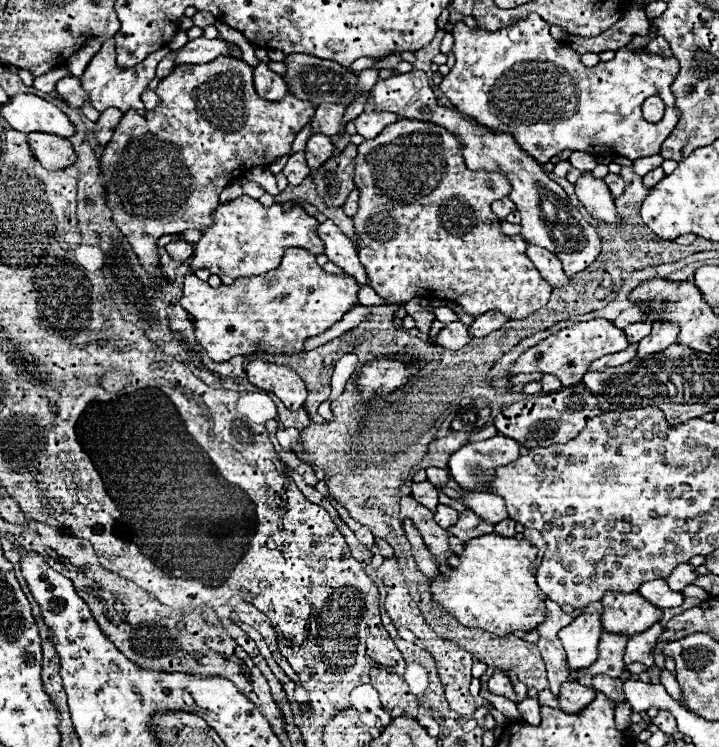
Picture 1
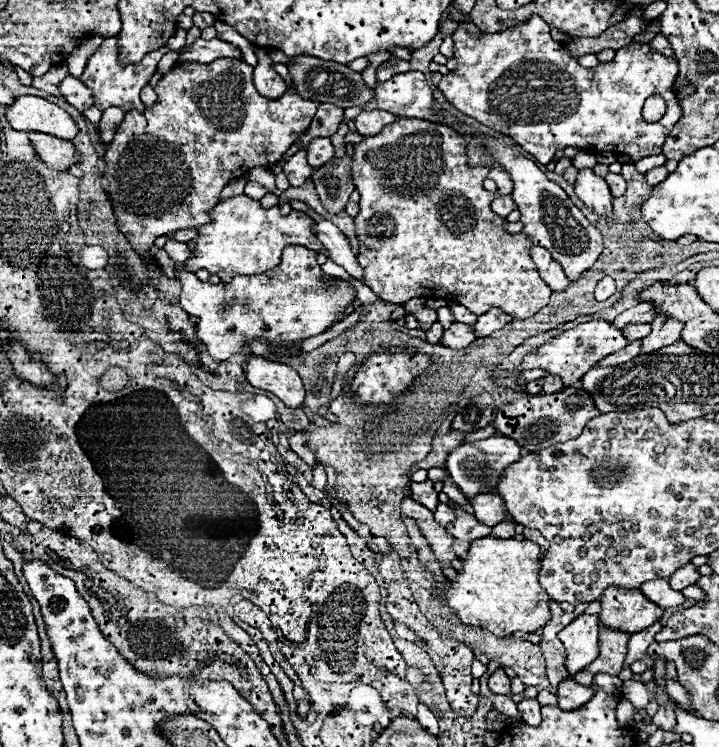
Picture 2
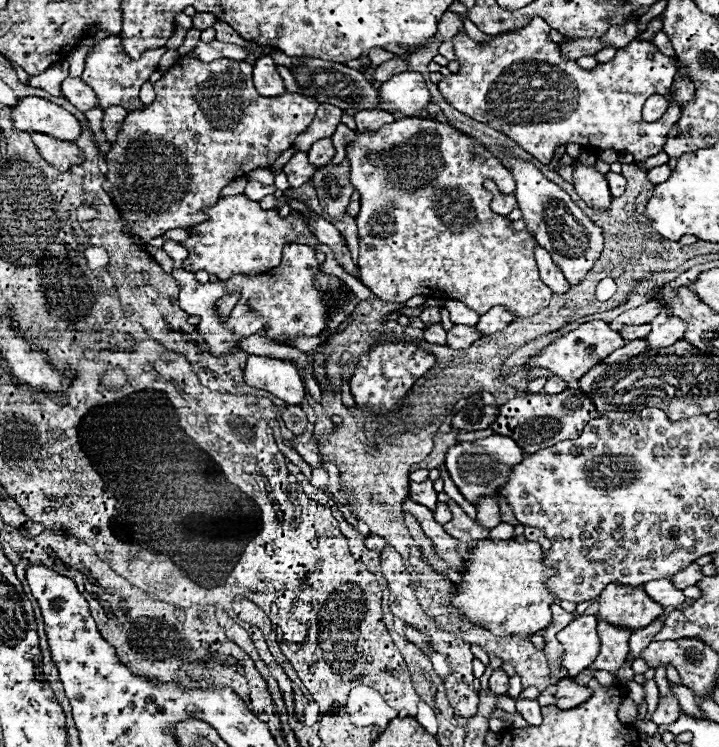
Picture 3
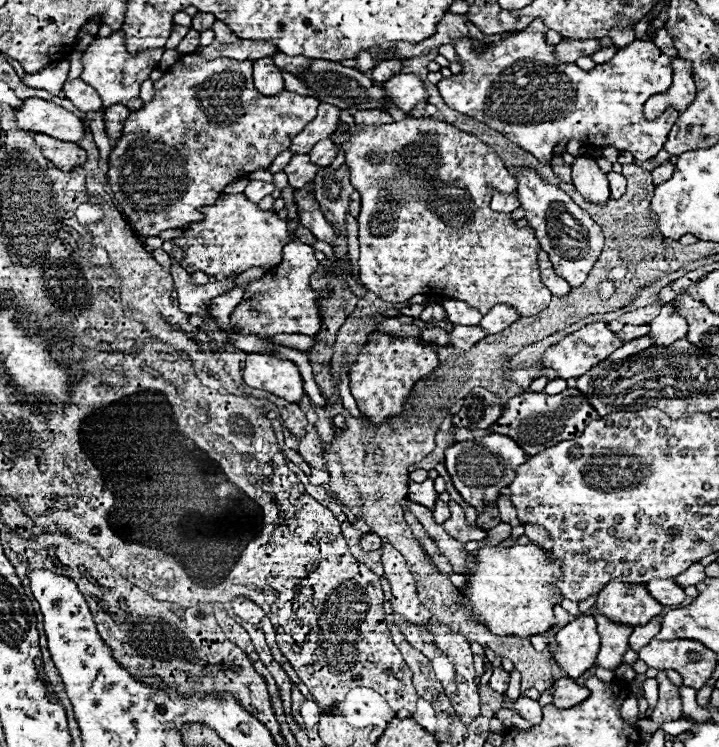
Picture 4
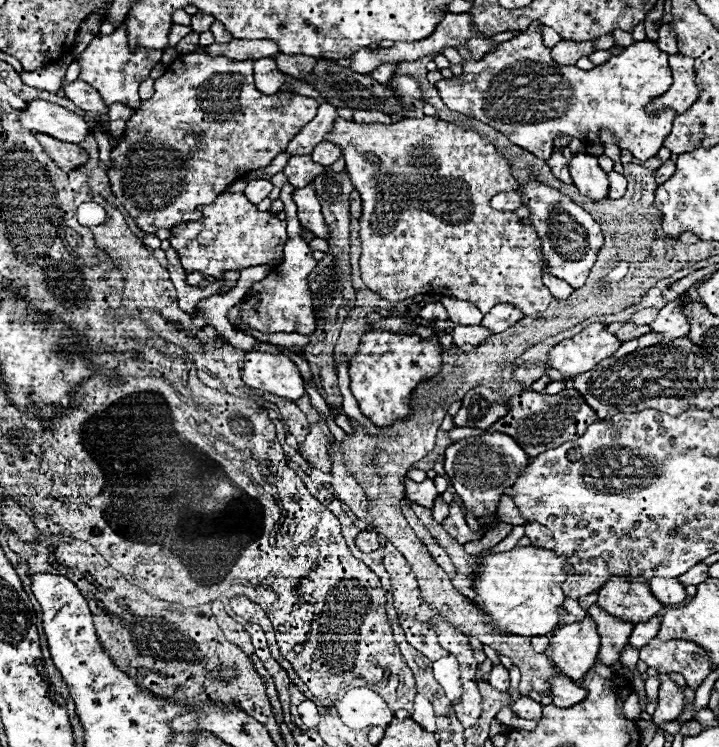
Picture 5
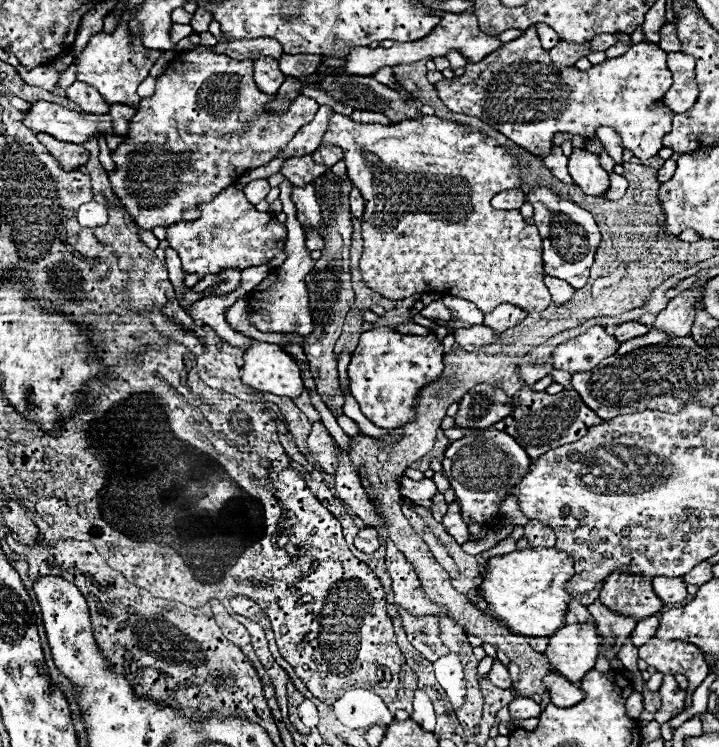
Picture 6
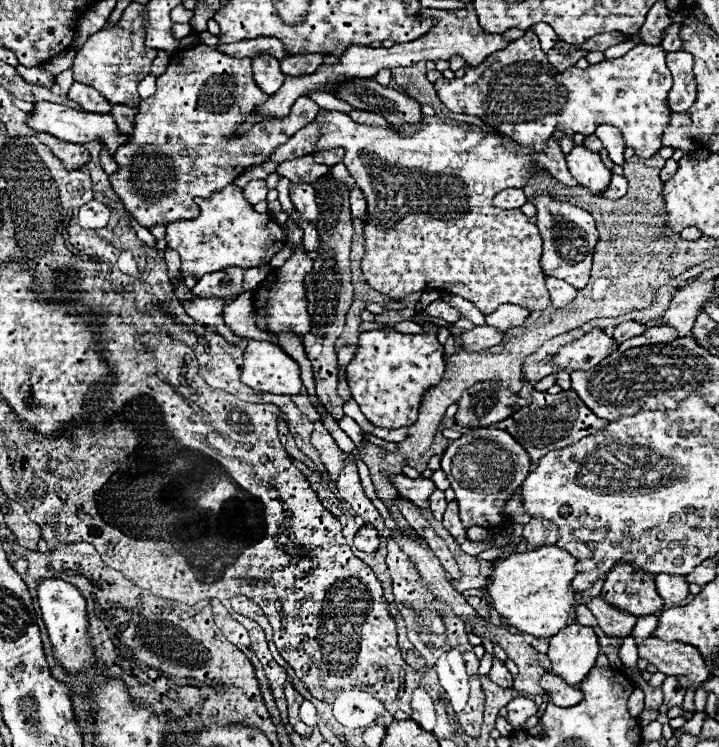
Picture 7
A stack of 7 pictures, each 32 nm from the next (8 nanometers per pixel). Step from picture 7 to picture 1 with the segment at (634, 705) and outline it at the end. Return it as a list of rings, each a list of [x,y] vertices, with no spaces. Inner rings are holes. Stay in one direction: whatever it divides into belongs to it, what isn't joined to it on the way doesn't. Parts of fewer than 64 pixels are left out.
[[[624,702],[624,704],[620,704],[618,708],[616,708],[616,716],[614,716],[614,722],[616,722],[616,730],[626,730],[632,722],[630,722],[630,712],[632,712],[632,708],[628,706],[628,702]]]

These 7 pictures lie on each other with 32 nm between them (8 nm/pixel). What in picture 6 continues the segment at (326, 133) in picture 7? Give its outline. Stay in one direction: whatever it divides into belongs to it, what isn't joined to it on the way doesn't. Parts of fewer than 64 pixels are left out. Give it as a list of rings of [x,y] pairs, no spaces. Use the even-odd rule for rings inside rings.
[[[334,114],[330,118],[330,128],[326,130],[326,134],[322,138],[322,144],[340,146],[344,150],[344,162],[346,162],[348,178],[362,192],[362,198],[364,198],[364,216],[362,216],[364,250],[362,250],[362,258],[360,258],[360,272],[362,272],[362,278],[364,278],[368,288],[372,288],[374,292],[382,294],[388,300],[404,300],[404,298],[414,296],[414,294],[430,294],[430,292],[458,296],[458,298],[474,302],[484,314],[488,314],[500,302],[512,302],[528,314],[542,312],[552,302],[550,292],[542,282],[542,278],[544,278],[542,238],[538,236],[536,226],[526,224],[526,220],[518,210],[498,210],[490,206],[490,200],[492,200],[494,194],[498,194],[502,190],[520,188],[518,162],[504,148],[500,148],[496,144],[496,140],[492,140],[488,136],[482,136],[476,128],[462,126],[462,124],[456,124],[456,122],[448,122],[448,120],[442,120],[438,116],[422,116],[418,120],[404,120],[404,122],[390,124],[390,126],[374,126],[374,124],[358,124],[358,122],[352,122],[350,118],[346,118],[342,114]],[[552,144],[550,154],[548,154],[546,158],[542,158],[542,160],[544,160],[544,164],[550,168],[550,172],[552,172],[558,180],[562,180],[564,184],[574,184],[574,180],[572,180],[570,174],[568,174],[568,158],[562,154],[562,150],[560,150],[558,146]]]

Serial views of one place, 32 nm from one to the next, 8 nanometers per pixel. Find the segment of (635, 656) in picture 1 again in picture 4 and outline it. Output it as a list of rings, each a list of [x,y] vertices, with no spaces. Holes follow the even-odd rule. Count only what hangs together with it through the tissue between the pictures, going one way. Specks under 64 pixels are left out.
[[[654,618],[652,622],[648,622],[646,626],[636,626],[634,632],[632,632],[632,636],[630,636],[630,648],[634,652],[640,652],[660,632],[660,626],[662,626],[662,622],[658,618]]]

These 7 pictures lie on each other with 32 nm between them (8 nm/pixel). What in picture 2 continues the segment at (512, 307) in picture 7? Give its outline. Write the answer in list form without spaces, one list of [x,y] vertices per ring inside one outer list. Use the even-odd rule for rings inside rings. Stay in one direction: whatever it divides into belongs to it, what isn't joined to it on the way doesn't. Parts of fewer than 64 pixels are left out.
[[[492,308],[492,310],[488,310],[486,314],[482,314],[472,328],[474,328],[474,334],[478,334],[478,336],[482,338],[482,336],[492,334],[494,330],[500,330],[500,326],[504,326],[504,324],[508,324],[508,322],[512,322],[512,316],[504,314],[504,312],[498,310],[498,308]]]

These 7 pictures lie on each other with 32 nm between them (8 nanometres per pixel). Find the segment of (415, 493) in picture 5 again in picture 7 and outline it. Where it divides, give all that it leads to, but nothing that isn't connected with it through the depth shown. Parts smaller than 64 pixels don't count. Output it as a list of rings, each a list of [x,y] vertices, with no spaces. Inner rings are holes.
[[[404,474],[394,476],[392,480],[400,492],[402,498],[410,500],[412,504],[420,506],[420,508],[428,508],[428,498],[432,496],[432,490],[436,490],[434,482],[430,478],[408,478]]]

